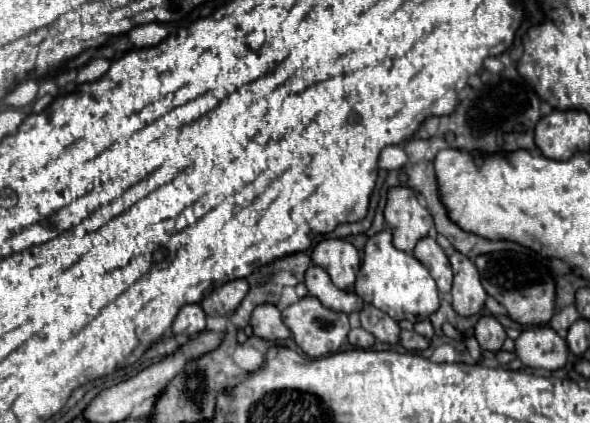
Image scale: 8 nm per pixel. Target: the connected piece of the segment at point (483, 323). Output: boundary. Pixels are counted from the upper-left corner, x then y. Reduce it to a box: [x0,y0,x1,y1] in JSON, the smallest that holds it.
[475,315,505,351]

